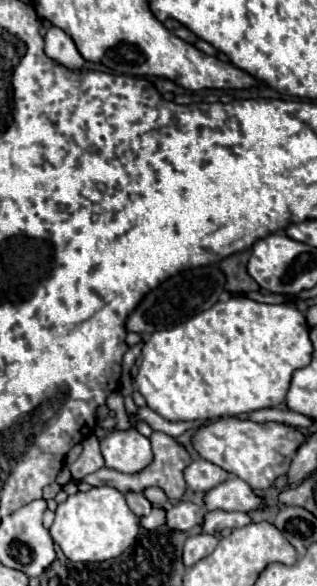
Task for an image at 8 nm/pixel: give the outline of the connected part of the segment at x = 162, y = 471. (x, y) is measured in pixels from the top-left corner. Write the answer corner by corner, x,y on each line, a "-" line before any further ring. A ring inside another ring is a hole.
154,431
154,433
150,435
150,441
152,441
152,451
154,451
154,461
152,461
144,471
134,473
134,475
126,475
126,473
120,473
120,471
102,467
102,469
98,469
98,471
86,475
82,481
74,481
74,479
72,479
72,483
76,483
76,485
78,485
78,483
88,483
88,485
92,485
92,487
96,487
96,485
108,485
108,487
114,487
114,489
118,489
118,491
122,491
122,493
126,493
126,491
136,491
136,493
140,493
140,491
146,489
146,487
160,487
160,489
166,491
168,499
178,501
178,499
182,497
182,493
186,491
186,481
184,481
182,471
184,471
184,467
190,463
190,457
188,457
188,453
182,449
182,445
176,443
176,441
174,441
170,435
166,435
166,433

